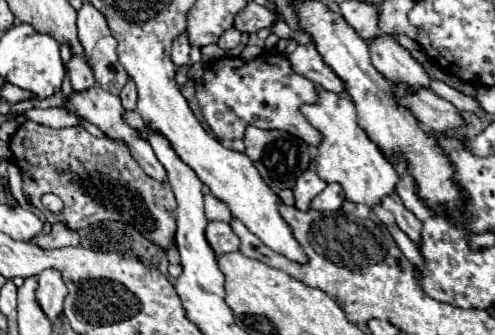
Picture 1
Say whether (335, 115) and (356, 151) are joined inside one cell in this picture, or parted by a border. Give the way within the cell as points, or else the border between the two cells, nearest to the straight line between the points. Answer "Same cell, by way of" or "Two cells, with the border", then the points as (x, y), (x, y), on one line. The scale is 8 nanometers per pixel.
Same cell, by way of (343, 133)

